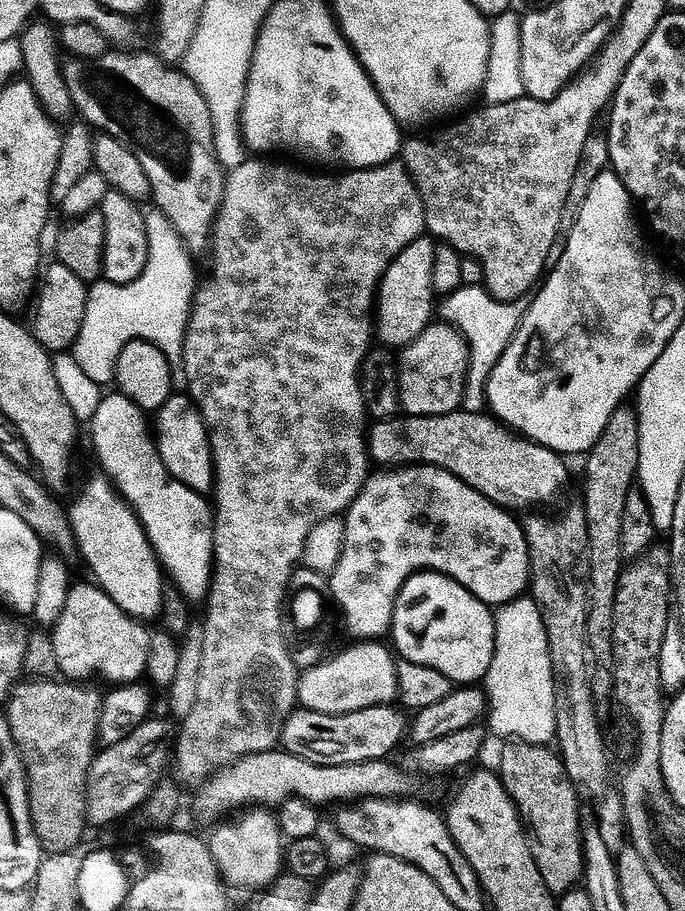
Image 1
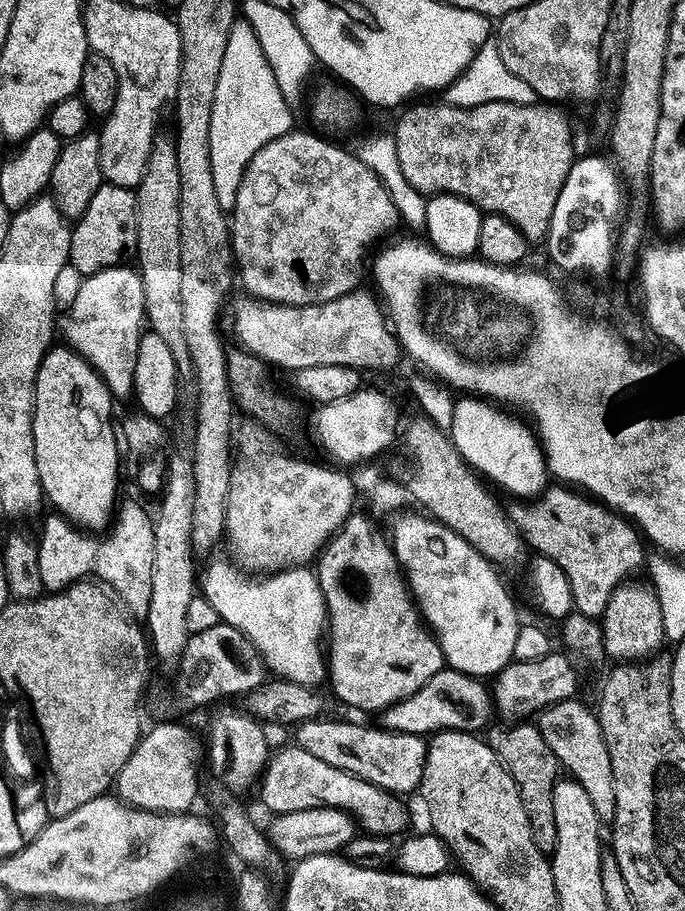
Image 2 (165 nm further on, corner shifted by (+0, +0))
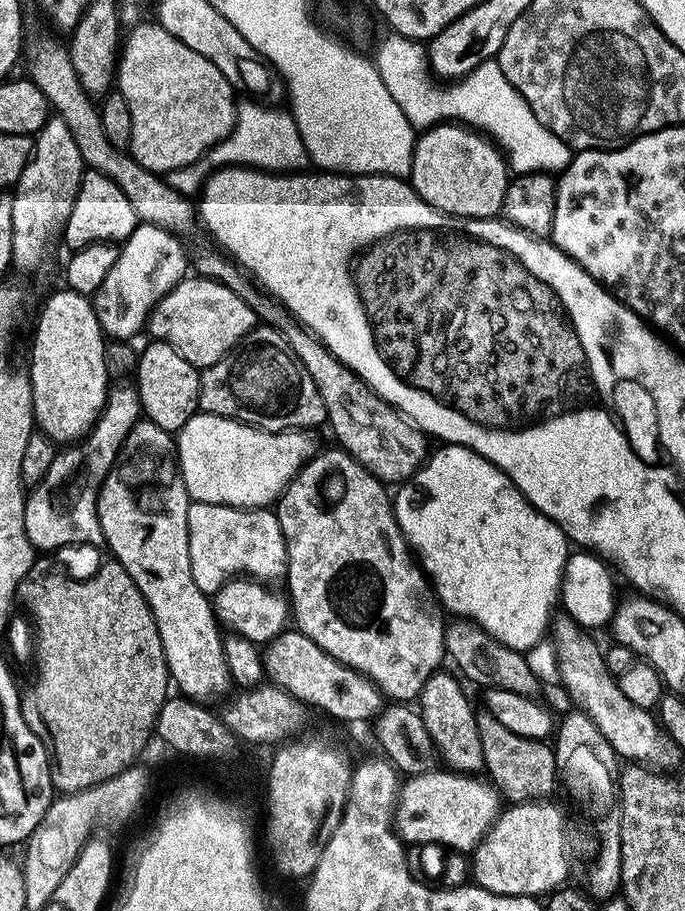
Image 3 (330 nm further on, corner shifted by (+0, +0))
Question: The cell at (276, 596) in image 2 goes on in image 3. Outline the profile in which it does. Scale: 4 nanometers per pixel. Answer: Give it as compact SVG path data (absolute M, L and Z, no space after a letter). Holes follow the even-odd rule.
M193 503L188 515L188 529L190 562L198 590L215 594L229 580L237 578L251 578L257 582L285 579L288 547L275 511Z

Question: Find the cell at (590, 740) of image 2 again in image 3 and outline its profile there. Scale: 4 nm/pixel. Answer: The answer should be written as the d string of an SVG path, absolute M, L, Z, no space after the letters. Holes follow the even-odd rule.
M457 619L446 628L446 656L460 667L459 675L465 681L473 680L476 684L484 684L502 690L510 690L514 694L522 694L533 698L539 697L542 685L537 680L534 670L530 670L527 655L507 648L505 644L492 639L489 632L482 631L471 620ZM456 623L456 624L452 624ZM464 676L465 677L464 677ZM468 679L468 680L467 680Z

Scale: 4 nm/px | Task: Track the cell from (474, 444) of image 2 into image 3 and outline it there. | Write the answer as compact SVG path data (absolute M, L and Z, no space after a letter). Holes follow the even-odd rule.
M449 444L441 447L441 452L433 451L429 455L425 465L399 489L400 493L395 493L394 507L396 509L396 521L402 530L402 534L408 540L408 546L418 557L434 591L436 599L449 613L453 612L453 617L461 620L471 620L473 624L479 626L484 632L489 632L492 639L500 644L505 644L510 650L515 652L528 653L534 646L545 643L550 632L550 625L554 620L554 613L557 611L556 603L561 603L562 589L564 587L564 571L568 565L570 555L570 541L568 535L559 528L550 518L546 518L542 513L517 490L511 478L496 468L486 458L482 458L474 450L463 448L457 444Z

